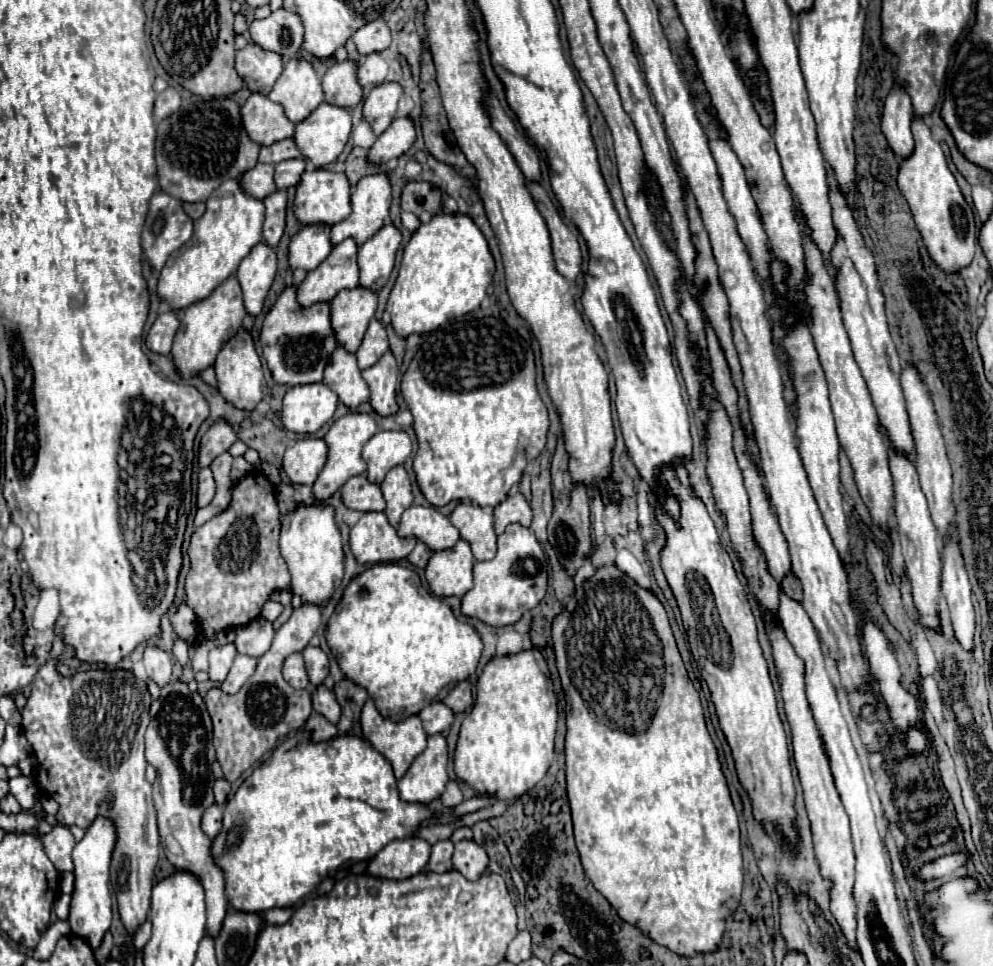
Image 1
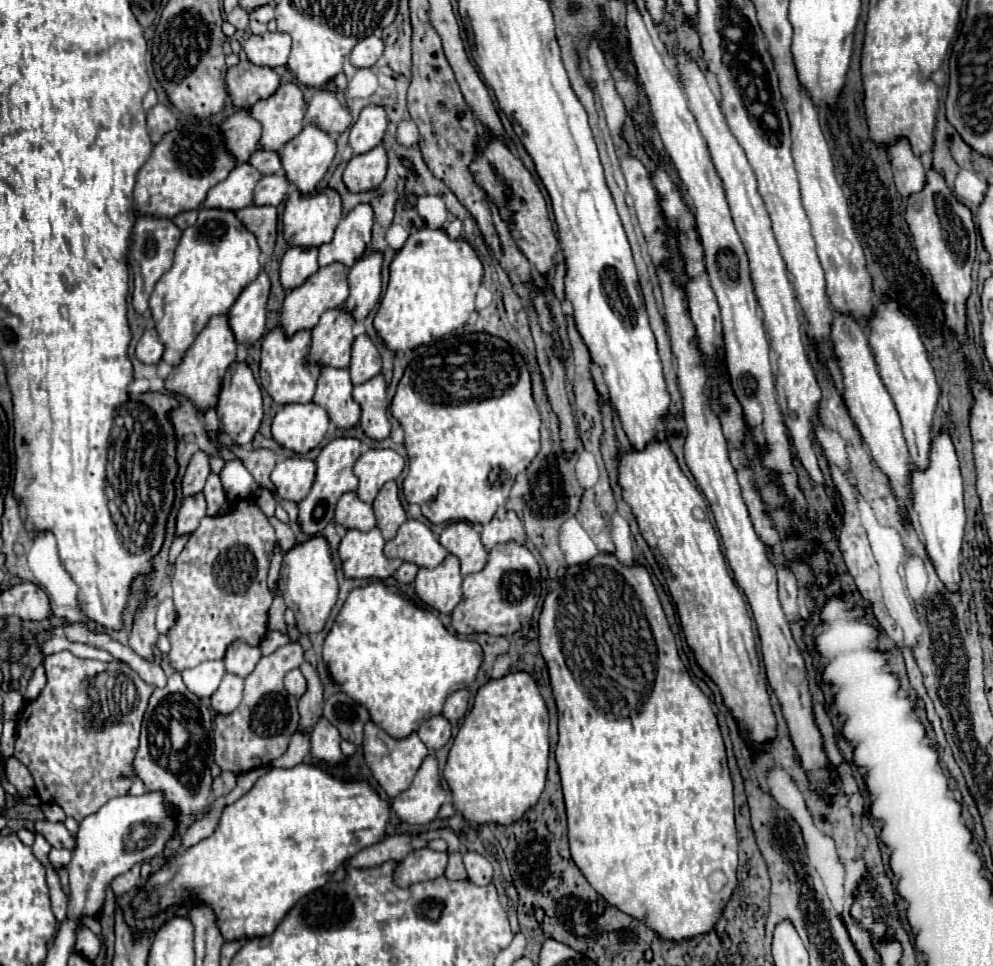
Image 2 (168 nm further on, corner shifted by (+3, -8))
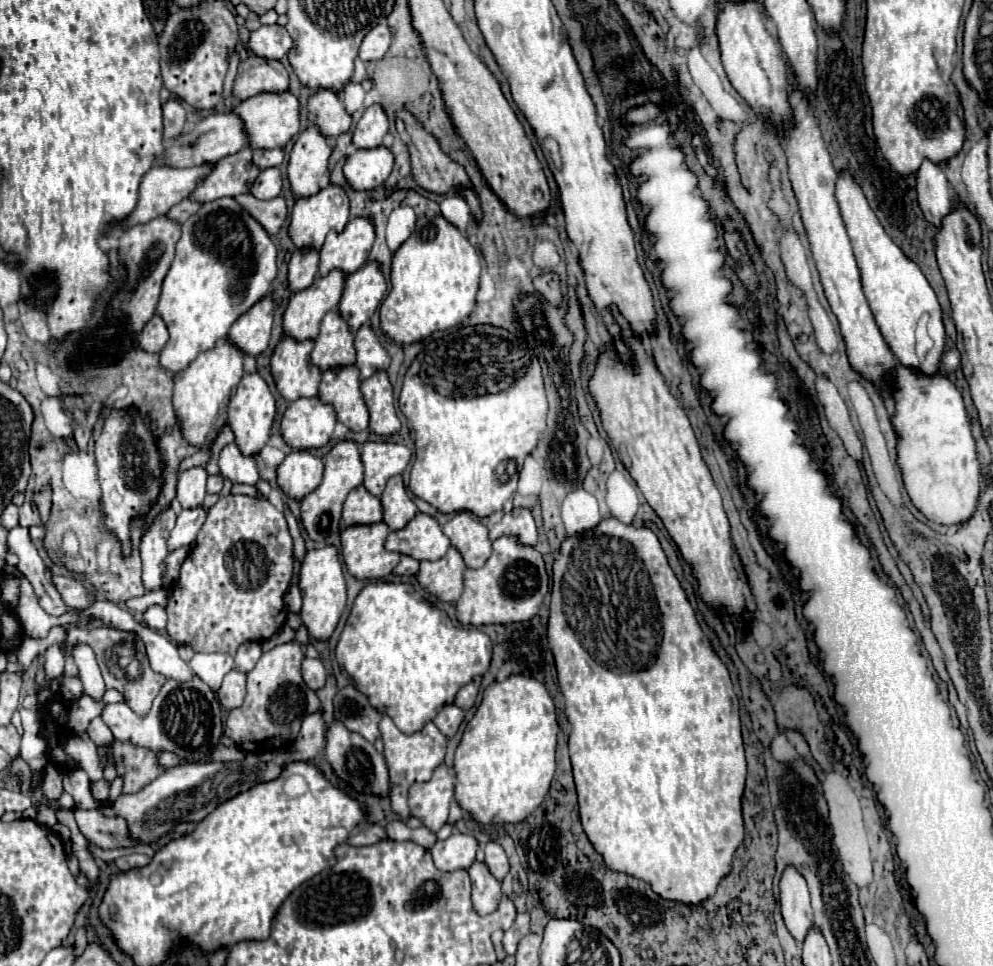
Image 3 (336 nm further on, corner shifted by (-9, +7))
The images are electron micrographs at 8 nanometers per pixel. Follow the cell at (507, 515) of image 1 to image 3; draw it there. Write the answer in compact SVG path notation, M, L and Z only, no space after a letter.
M513 508L513 510L505 512L501 522L497 522L491 528L489 536L491 536L491 540L495 540L505 534L517 534L523 544L535 546L537 544L537 526L535 526L531 510L529 508Z

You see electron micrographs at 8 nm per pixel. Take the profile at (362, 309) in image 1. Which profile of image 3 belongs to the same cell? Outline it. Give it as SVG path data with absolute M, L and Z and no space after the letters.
M331 310L321 322L321 332L315 338L315 348L311 352L311 362L321 370L333 368L333 364L353 364L355 362L355 336L349 324L339 314Z

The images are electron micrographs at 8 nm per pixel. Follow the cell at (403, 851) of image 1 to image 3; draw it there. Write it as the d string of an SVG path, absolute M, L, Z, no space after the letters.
M453 832L447 840L437 840L429 852L439 870L455 872L457 868L469 868L469 864L475 860L477 840L469 834Z

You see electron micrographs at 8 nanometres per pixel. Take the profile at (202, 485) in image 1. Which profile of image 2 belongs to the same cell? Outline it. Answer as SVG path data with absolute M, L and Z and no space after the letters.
M203 493L195 495L195 497L187 497L181 503L181 509L177 511L177 519L175 519L175 537L179 535L189 535L199 527L199 521L207 515L207 507L205 507L205 497Z

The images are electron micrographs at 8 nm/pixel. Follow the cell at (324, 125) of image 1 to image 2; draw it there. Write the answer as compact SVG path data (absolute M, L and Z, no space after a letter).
M307 125L297 137L293 137L283 153L281 163L285 177L299 191L315 191L317 183L327 173L335 157L335 139L319 127Z

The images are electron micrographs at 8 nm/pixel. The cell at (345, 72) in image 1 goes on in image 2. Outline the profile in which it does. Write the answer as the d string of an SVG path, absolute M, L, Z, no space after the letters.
M321 89L307 105L305 125L309 123L317 123L317 127L321 127L321 131L329 131L329 135L337 135L351 125L351 113L337 93Z

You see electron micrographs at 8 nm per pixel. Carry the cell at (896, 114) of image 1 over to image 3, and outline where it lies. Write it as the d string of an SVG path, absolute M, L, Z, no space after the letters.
M925 158L919 170L915 172L915 178L917 178L917 202L925 218L935 226L939 226L941 216L945 216L945 212L949 212L951 208L947 176L937 164Z

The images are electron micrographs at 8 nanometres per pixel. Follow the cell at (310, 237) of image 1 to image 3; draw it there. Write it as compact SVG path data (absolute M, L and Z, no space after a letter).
M309 246L295 250L289 260L289 288L291 288L291 292L309 288L309 284L313 282L317 272L319 272L319 252Z

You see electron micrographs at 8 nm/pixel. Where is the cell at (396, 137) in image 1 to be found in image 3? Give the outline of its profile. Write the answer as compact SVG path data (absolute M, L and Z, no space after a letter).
M385 146L357 150L347 158L343 174L355 190L373 190L381 186L393 170L393 152Z

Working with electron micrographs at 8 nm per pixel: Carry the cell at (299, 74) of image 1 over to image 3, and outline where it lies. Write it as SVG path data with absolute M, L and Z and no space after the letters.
M261 92L249 100L243 100L233 112L245 116L245 128L249 128L251 148L281 148L285 146L301 128L299 120L299 100L287 92Z

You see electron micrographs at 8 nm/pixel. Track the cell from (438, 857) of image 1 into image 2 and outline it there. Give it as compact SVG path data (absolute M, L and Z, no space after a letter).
M449 855L449 865L445 871L445 877L447 879L459 879L459 881L467 879L467 871L465 871L461 855Z

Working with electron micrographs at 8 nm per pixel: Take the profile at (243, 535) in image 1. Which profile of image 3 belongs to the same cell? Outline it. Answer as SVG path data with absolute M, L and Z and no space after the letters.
M221 496L217 500L215 506L211 506L205 524L201 526L201 530L197 532L193 550L189 552L189 556L185 558L183 566L181 566L181 576L177 586L171 592L169 604L167 604L167 616L169 616L169 624L167 624L167 632L169 638L175 640L179 646L191 646L195 652L223 652L223 654L235 654L237 648L247 642L247 640L267 640L271 638L283 624L285 624L285 602L283 602L283 594L289 588L291 582L291 568L293 568L293 542L289 536L289 528L287 528L287 520L283 516L281 510L277 510L273 504L269 504L269 500L257 500L257 498L249 498L249 496Z

